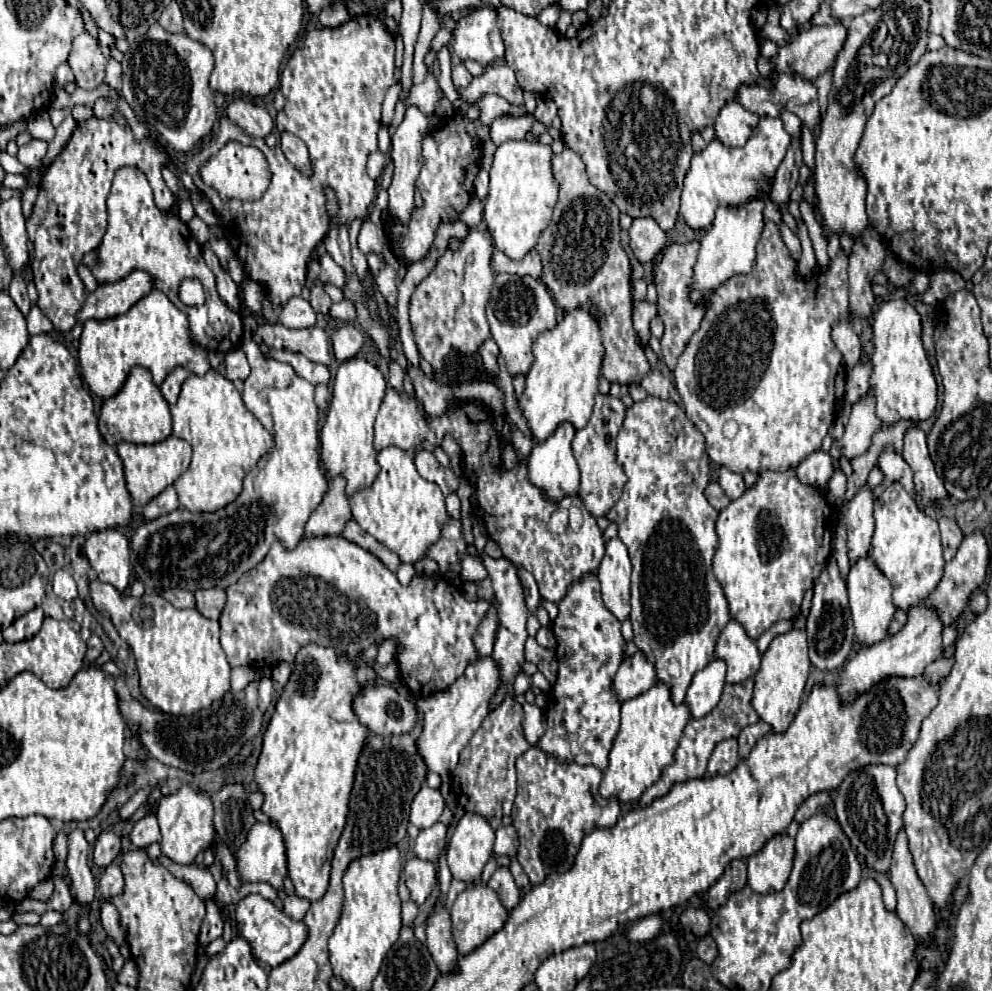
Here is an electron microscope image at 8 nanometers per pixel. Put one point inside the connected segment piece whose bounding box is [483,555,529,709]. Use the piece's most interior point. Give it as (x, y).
(512, 612)

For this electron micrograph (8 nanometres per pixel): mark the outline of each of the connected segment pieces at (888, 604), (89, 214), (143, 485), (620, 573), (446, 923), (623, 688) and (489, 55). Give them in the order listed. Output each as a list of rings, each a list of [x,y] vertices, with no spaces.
[[[869,555],[857,559],[857,563],[851,565],[849,577],[847,577],[847,591],[849,591],[849,607],[855,623],[855,635],[857,641],[863,645],[875,645],[885,639],[887,627],[893,619],[893,613],[897,611],[891,601],[891,583],[883,575],[883,571],[869,559]]]
[[[91,117],[83,123],[77,123],[73,137],[47,167],[39,183],[33,213],[27,219],[27,233],[35,247],[33,275],[39,293],[37,305],[61,333],[71,331],[71,327],[77,323],[75,315],[87,299],[87,289],[77,275],[77,265],[87,251],[95,251],[99,247],[105,235],[105,201],[115,171],[125,165],[133,165],[145,173],[153,189],[155,203],[161,211],[169,211],[173,207],[175,197],[161,177],[165,153],[155,149],[149,141],[135,141],[131,129],[121,127],[115,119]]]
[[[169,435],[167,439],[153,443],[153,445],[131,445],[131,443],[119,443],[117,453],[125,467],[125,481],[127,489],[131,493],[133,505],[145,505],[153,497],[157,497],[165,487],[173,485],[175,479],[187,471],[191,461],[191,447],[183,439]]]
[[[619,537],[607,541],[605,557],[597,569],[601,581],[601,593],[605,607],[619,619],[627,619],[631,613],[629,603],[629,577],[631,577],[631,563],[627,555],[625,543]]]
[[[445,907],[433,909],[427,917],[427,949],[437,963],[439,973],[447,975],[449,971],[457,971],[453,963],[457,963],[457,947],[453,943],[451,919]]]
[[[637,651],[635,655],[627,657],[617,675],[615,675],[615,683],[613,689],[619,697],[619,701],[637,697],[645,691],[649,691],[649,687],[653,687],[657,683],[657,675],[653,671],[653,663],[649,659],[645,659],[645,655],[641,655],[641,651]]]
[[[471,9],[457,21],[457,29],[453,33],[453,53],[461,61],[473,59],[481,65],[505,55],[495,9]]]

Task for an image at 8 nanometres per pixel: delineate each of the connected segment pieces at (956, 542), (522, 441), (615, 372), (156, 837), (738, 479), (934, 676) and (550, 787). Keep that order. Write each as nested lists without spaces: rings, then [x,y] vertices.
[[[941,515],[939,517],[939,529],[941,529],[941,537],[943,537],[943,549],[945,549],[945,561],[951,561],[963,541],[963,533],[959,529],[959,525],[955,523],[953,517]]]
[[[513,431],[513,439],[511,439],[511,443],[515,445],[515,449],[517,449],[517,455],[519,455],[519,461],[527,461],[527,455],[531,453],[531,449],[533,449],[533,441],[531,439],[527,439],[521,431]]]
[[[563,149],[561,155],[553,155],[551,163],[553,175],[559,183],[559,201],[549,227],[541,233],[535,247],[543,261],[541,281],[549,287],[555,303],[563,311],[577,307],[579,297],[585,297],[587,305],[591,301],[605,345],[605,359],[601,367],[603,377],[625,385],[639,383],[651,371],[651,365],[639,345],[639,339],[635,337],[631,323],[631,267],[619,241],[617,205],[601,189],[589,183],[585,165],[575,151]]]
[[[149,815],[149,817],[143,817],[139,819],[131,833],[129,833],[129,839],[135,847],[149,847],[151,843],[155,841],[161,841],[161,831],[159,831],[159,823],[157,823],[157,817],[155,815]]]
[[[721,467],[717,475],[719,475],[717,481],[719,481],[719,485],[723,487],[723,491],[725,491],[725,495],[727,495],[729,499],[739,499],[739,497],[743,495],[745,483],[743,483],[743,477],[741,477],[741,475],[729,471],[727,467]]]
[[[943,657],[943,659],[935,661],[935,663],[931,663],[931,665],[925,669],[925,675],[929,677],[931,683],[937,683],[937,681],[941,681],[943,677],[947,677],[951,669],[953,669],[953,657]]]
[[[531,747],[527,753],[523,753],[517,759],[517,799],[511,811],[513,825],[519,833],[519,851],[517,861],[521,863],[523,871],[529,875],[529,881],[533,885],[543,883],[543,879],[549,873],[563,873],[567,871],[575,855],[581,847],[581,839],[597,829],[597,827],[613,827],[613,823],[619,819],[621,807],[617,799],[603,799],[599,795],[599,783],[603,773],[593,765],[577,765],[577,763],[561,763],[561,759],[553,759],[553,755],[545,755],[539,747]]]

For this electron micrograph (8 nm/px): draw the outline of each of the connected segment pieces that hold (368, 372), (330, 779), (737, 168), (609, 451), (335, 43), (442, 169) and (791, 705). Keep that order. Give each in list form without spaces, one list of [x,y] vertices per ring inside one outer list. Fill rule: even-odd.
[[[361,357],[341,363],[335,375],[333,399],[329,403],[327,421],[321,429],[321,459],[329,477],[343,475],[347,479],[349,495],[353,495],[357,489],[369,487],[381,469],[377,467],[377,451],[373,445],[373,423],[385,391],[387,383],[379,367]]]
[[[307,643],[297,653],[293,673],[283,687],[275,713],[263,735],[263,749],[255,767],[255,781],[265,795],[263,811],[285,837],[289,877],[295,885],[295,893],[309,901],[319,901],[327,893],[333,851],[349,815],[349,791],[353,789],[357,755],[361,755],[361,747],[365,747],[369,735],[369,729],[359,723],[353,711],[353,699],[375,679],[377,671],[373,663],[363,659],[363,653],[351,657],[335,647]]]
[[[763,117],[757,125],[757,133],[743,147],[727,147],[713,139],[701,149],[693,153],[691,169],[685,175],[683,191],[681,191],[681,209],[679,215],[691,229],[709,229],[713,225],[713,215],[717,207],[741,205],[761,193],[765,193],[765,179],[773,177],[779,163],[785,157],[785,151],[791,143],[789,133],[783,129],[781,119]]]
[[[597,395],[595,397],[595,407],[593,415],[587,421],[583,429],[577,431],[573,439],[573,453],[581,469],[581,485],[579,485],[579,495],[585,501],[587,509],[595,515],[601,517],[613,503],[621,497],[621,487],[625,485],[627,475],[621,471],[621,467],[615,461],[615,439],[621,429],[621,423],[625,419],[625,405],[621,399],[611,397],[611,395]]]
[[[371,13],[357,15],[357,17],[349,19],[349,23],[343,23],[341,27],[335,27],[335,29],[323,27],[323,29],[309,31],[303,47],[297,49],[289,57],[289,61],[281,73],[281,91],[285,95],[285,107],[283,107],[283,111],[277,113],[277,129],[295,133],[307,145],[309,161],[313,167],[311,175],[303,175],[301,171],[297,171],[287,161],[279,147],[271,148],[267,146],[264,139],[245,135],[245,131],[241,131],[227,117],[221,117],[219,129],[217,129],[217,133],[213,133],[213,139],[201,151],[187,157],[183,163],[183,169],[193,177],[195,187],[199,191],[203,191],[203,195],[211,201],[211,205],[221,221],[223,235],[229,241],[229,245],[233,247],[237,259],[243,263],[247,277],[257,281],[263,287],[265,297],[273,305],[279,305],[279,307],[283,307],[291,297],[301,295],[301,289],[305,287],[305,281],[307,281],[307,265],[309,265],[311,253],[325,239],[325,235],[329,231],[329,223],[349,225],[349,221],[353,221],[353,219],[365,219],[369,215],[369,205],[377,195],[375,181],[369,179],[365,165],[367,165],[369,153],[377,151],[377,131],[381,127],[381,103],[383,103],[387,89],[395,83],[395,39],[385,29],[385,25],[379,17],[373,17],[373,15],[367,17],[367,15],[371,15]],[[231,139],[245,143],[245,145],[257,145],[269,163],[269,169],[273,173],[271,185],[263,193],[263,197],[257,201],[231,199],[231,201],[223,203],[219,199],[217,191],[213,191],[205,183],[201,183],[201,177],[197,175],[197,169],[203,165],[203,161],[209,159],[211,155],[215,155]],[[327,187],[333,189],[337,195],[339,209],[337,209],[335,217],[329,217],[325,211],[325,189]]]
[[[455,113],[455,119],[449,119],[441,129],[423,139],[423,167],[417,177],[417,189],[423,197],[423,207],[413,211],[413,219],[405,227],[401,223],[389,223],[387,229],[395,235],[401,235],[399,247],[405,263],[415,263],[429,253],[429,247],[435,239],[435,233],[441,223],[459,221],[461,211],[469,205],[471,195],[475,195],[475,179],[481,169],[481,147],[489,139],[489,127],[479,119],[469,119],[467,115]]]
[[[789,629],[787,633],[777,635],[769,649],[763,653],[761,669],[755,675],[755,689],[753,689],[753,709],[761,717],[761,721],[769,723],[773,731],[781,733],[793,721],[799,705],[801,695],[805,689],[805,681],[809,677],[809,647],[807,647],[807,631],[805,629]]]

